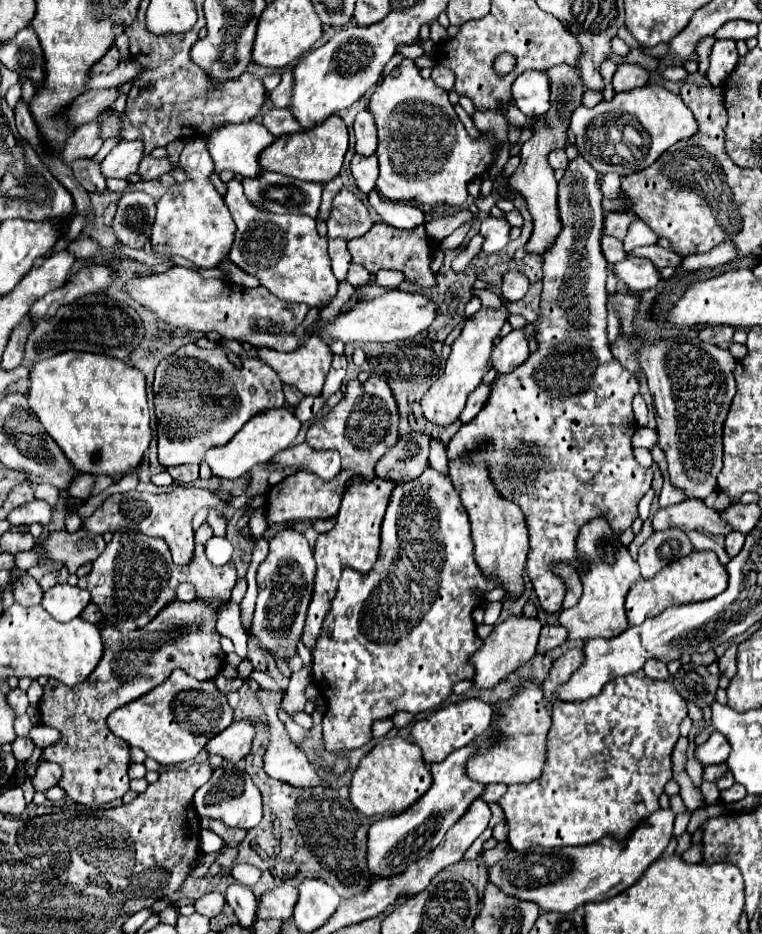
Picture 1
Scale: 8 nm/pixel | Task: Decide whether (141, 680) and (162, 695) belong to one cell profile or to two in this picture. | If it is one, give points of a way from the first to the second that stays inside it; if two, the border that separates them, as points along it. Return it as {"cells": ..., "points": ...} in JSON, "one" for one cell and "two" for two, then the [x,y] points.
{"cells":"two","points":[[127,704],[130,701],[135,701],[138,697],[144,696],[148,691],[152,691],[154,687],[163,683],[172,674],[172,671],[175,671]]}

